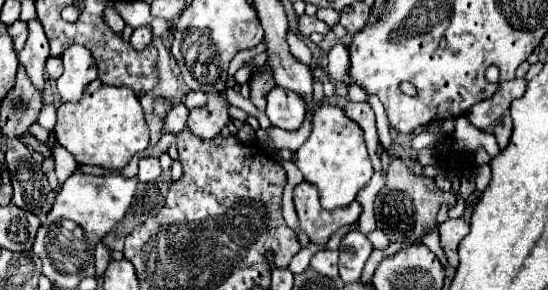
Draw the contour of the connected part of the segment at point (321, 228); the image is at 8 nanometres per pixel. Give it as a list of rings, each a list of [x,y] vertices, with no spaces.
[[[305,181],[295,187],[293,203],[301,231],[307,233],[307,237],[315,245],[325,245],[333,233],[337,233],[345,225],[355,223],[361,215],[361,205],[357,201],[353,201],[353,205],[347,205],[345,209],[325,211],[319,205],[317,189]]]

